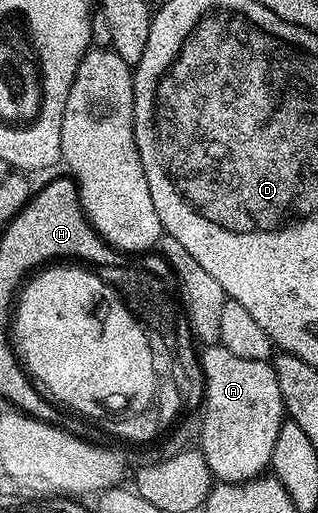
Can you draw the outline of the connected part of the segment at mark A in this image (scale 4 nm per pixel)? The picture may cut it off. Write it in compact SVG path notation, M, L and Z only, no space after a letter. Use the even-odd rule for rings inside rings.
M209 345L202 351L205 352L200 352L199 358L205 374L205 415L201 419L199 449L205 454L214 480L222 483L245 483L249 479L256 479L264 472L261 470L269 467L279 429L287 419L283 393L279 393L279 377L275 377L272 362L247 361L244 357L235 357L235 353L220 345Z

